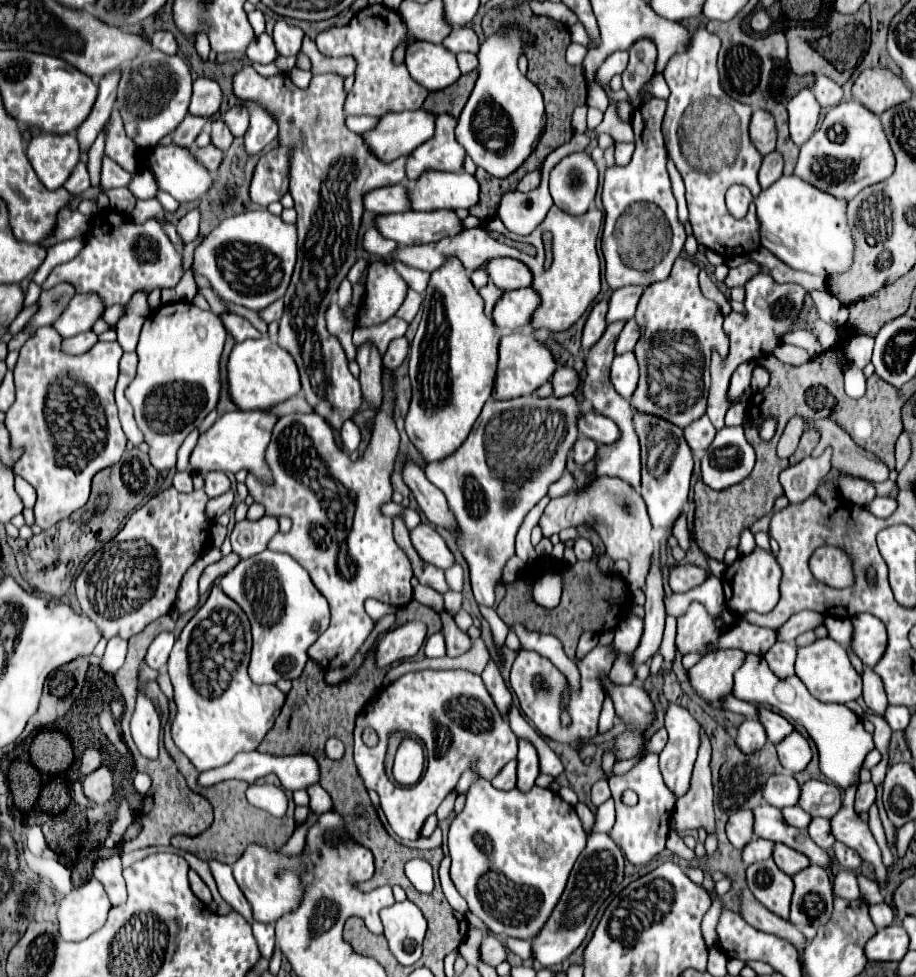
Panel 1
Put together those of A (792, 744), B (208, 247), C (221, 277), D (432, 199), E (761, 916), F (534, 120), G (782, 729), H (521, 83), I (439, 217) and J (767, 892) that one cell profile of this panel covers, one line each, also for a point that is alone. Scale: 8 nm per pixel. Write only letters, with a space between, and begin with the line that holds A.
A
B C
D
E
F H
G
I
J

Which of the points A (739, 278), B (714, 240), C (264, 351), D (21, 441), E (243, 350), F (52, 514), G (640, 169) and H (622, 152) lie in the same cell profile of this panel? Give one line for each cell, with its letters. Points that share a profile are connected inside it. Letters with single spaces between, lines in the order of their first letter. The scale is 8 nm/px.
A
B
C E
D F
G
H

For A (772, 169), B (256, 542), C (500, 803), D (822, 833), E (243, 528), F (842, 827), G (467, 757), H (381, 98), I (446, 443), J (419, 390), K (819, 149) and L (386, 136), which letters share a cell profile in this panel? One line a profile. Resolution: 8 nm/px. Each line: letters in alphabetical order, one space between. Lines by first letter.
A
B E
C
D
F
G
H
I J
K
L

